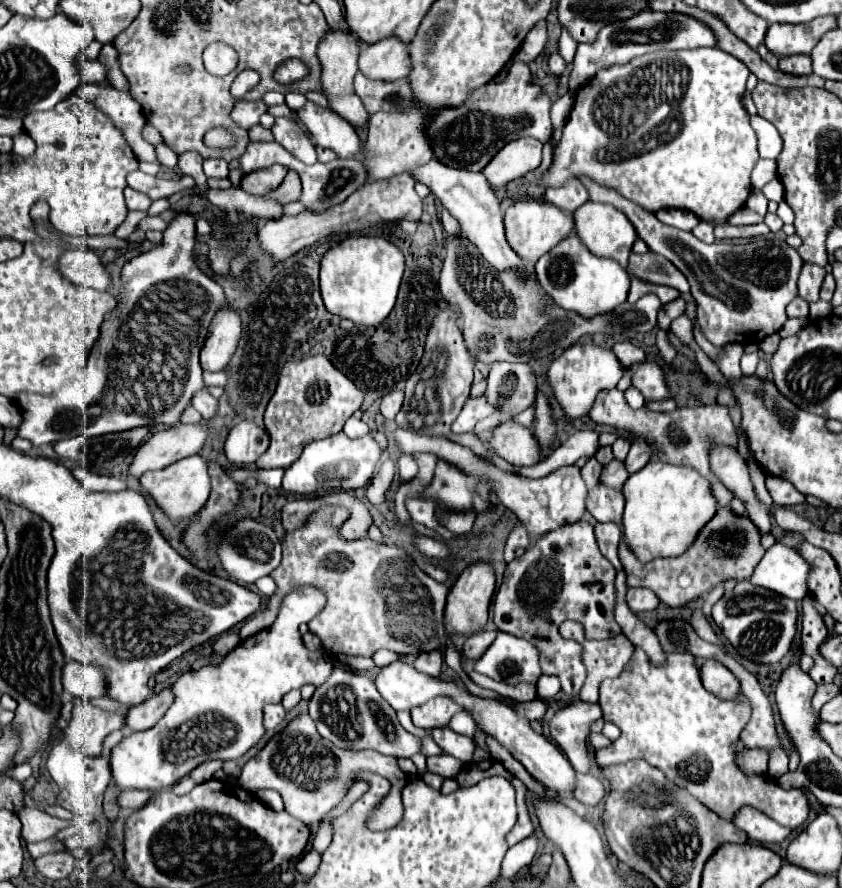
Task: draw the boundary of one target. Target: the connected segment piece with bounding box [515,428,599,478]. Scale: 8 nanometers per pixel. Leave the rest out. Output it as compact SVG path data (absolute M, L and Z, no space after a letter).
M591 428L579 430L565 444L561 444L551 456L543 458L541 462L537 462L533 466L515 466L515 472L525 478L543 478L549 472L553 472L565 464L577 462L581 456L593 456L599 448L598 438L599 433Z

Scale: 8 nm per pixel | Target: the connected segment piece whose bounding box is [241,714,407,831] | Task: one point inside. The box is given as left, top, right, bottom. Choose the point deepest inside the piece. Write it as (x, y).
(312, 775)

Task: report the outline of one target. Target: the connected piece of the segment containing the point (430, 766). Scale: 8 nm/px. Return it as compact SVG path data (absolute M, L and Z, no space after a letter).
M439 754L439 756L427 758L427 770L431 770L433 774L439 774L443 778L455 778L461 768L463 768L463 762L455 760L449 754Z

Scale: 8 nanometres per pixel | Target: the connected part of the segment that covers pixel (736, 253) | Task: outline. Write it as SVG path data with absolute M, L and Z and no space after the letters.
M581 176L579 180L587 186L593 202L599 200L625 212L649 250L669 258L687 276L691 294L697 302L697 318L701 330L713 346L731 342L761 342L765 336L781 330L787 320L785 306L797 296L797 278L803 268L803 260L799 258L795 248L787 246L781 240L755 240L743 246L723 242L705 244L691 232L683 232L659 222L653 212L631 204L631 200L619 196L619 192L611 192L611 188L603 188L601 184L595 184L595 180L587 180L587 176Z

